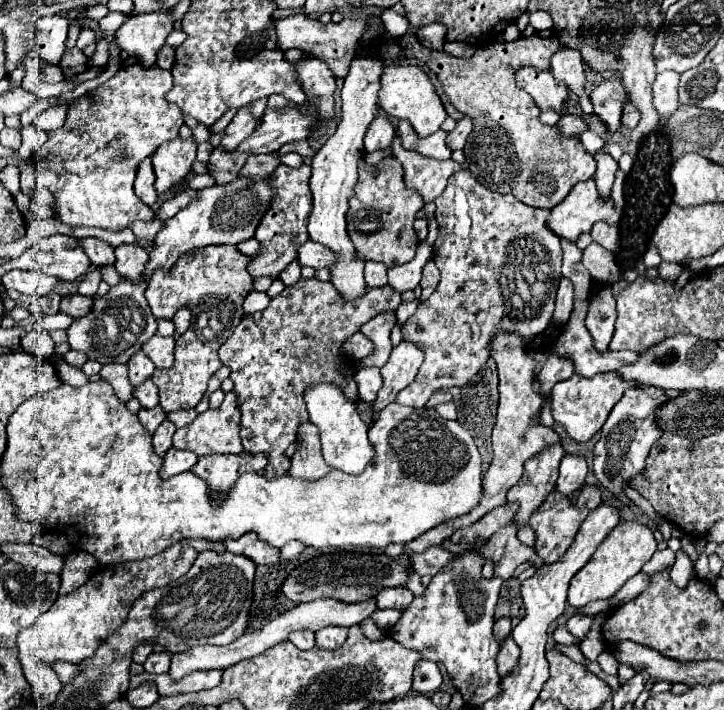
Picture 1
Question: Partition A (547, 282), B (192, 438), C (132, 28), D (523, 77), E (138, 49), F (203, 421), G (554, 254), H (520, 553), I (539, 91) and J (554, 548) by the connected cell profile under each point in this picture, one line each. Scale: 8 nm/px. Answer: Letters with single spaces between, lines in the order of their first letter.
A G
B F
C E
D I
H
J

